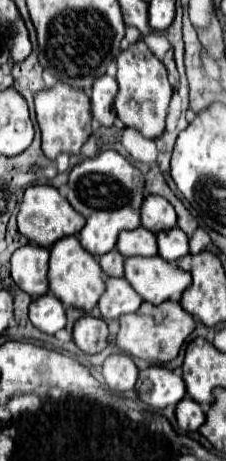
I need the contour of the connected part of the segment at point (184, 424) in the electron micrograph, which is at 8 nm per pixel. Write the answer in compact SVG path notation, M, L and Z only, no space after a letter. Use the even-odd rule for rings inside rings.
M185 397L177 403L177 409L175 409L175 415L177 415L177 425L191 433L191 431L197 431L203 423L205 423L205 413L201 411L199 403L195 403L193 399Z

